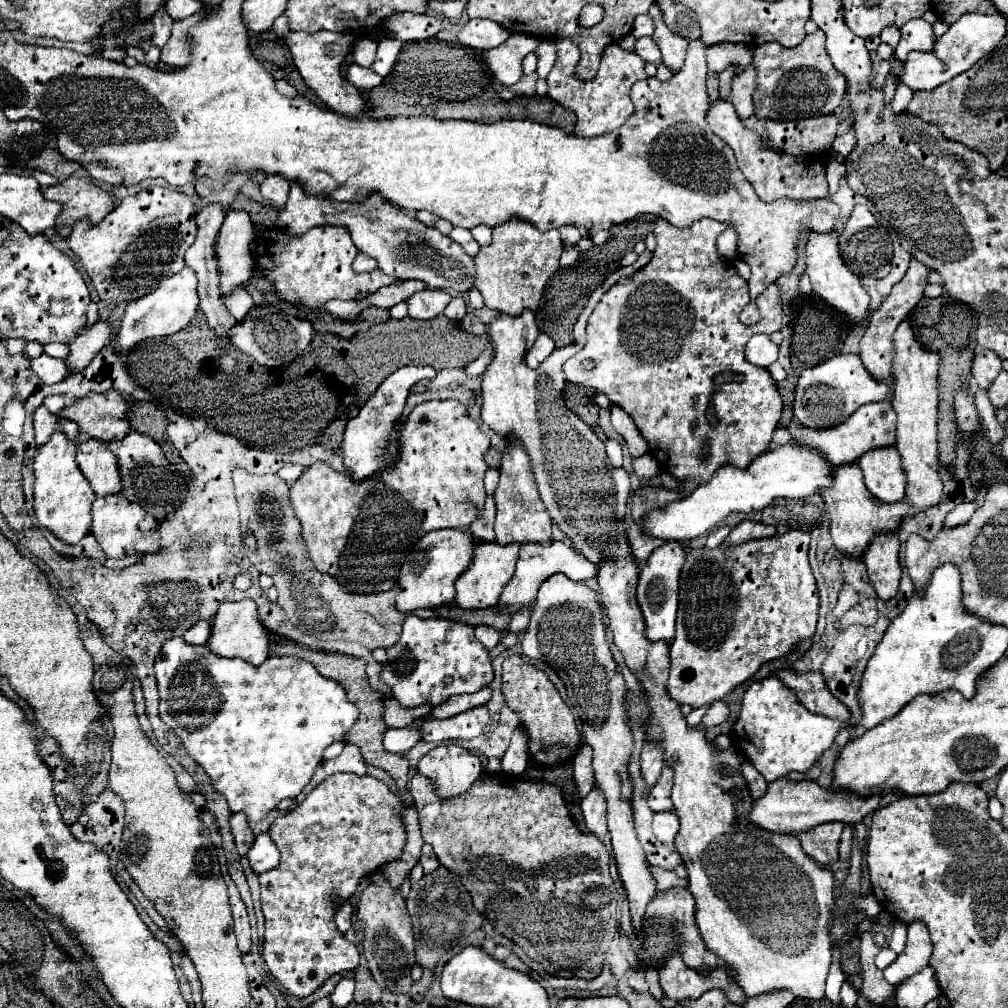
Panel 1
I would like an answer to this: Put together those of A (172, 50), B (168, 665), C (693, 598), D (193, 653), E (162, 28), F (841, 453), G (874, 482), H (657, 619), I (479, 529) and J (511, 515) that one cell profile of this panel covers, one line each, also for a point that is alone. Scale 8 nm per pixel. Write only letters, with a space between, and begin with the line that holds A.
A
B D
C
E
F
G
H
I
J

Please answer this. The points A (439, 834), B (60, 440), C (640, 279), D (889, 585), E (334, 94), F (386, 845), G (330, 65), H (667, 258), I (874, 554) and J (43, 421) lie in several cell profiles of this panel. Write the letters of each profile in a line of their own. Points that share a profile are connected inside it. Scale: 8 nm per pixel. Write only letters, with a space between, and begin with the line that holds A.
A
B
C H
D I
E G
F
J

